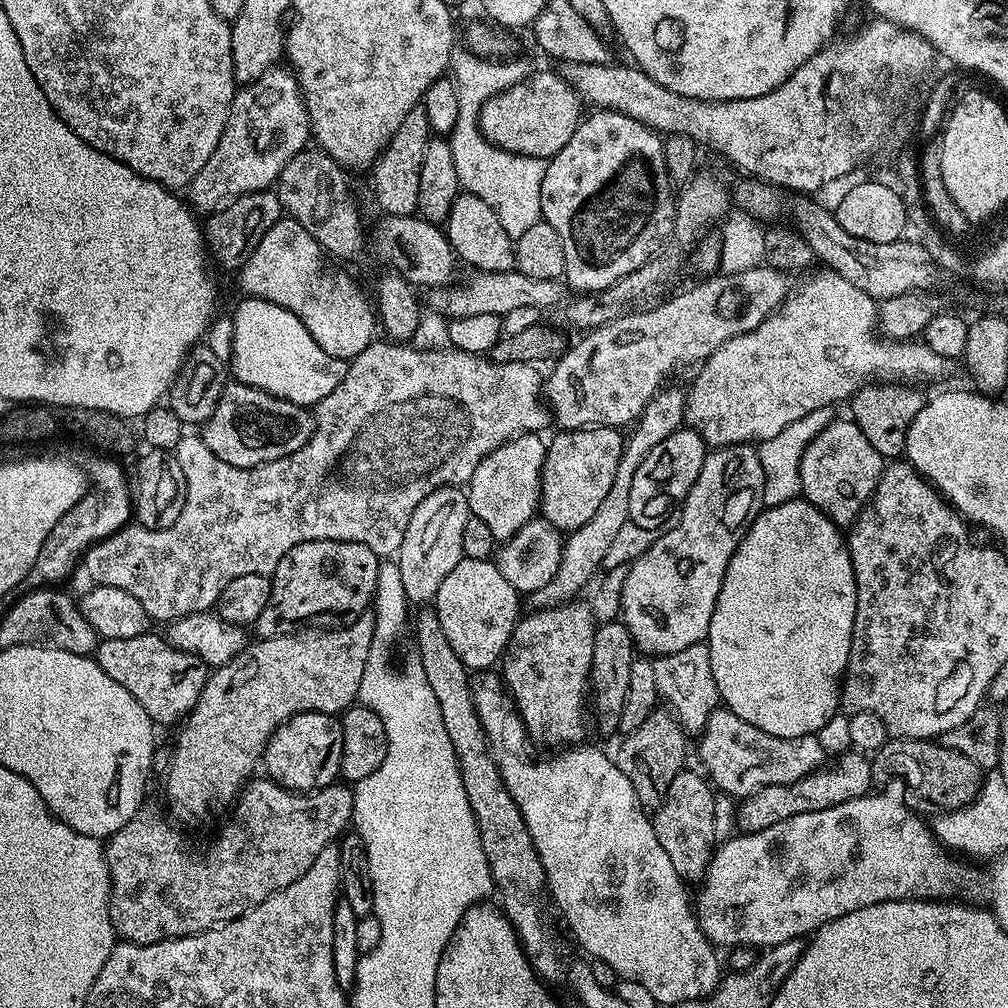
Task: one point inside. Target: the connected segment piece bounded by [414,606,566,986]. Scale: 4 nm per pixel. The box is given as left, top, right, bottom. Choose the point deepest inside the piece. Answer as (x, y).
(517, 872)

